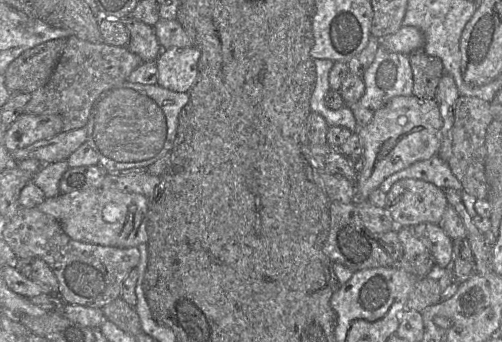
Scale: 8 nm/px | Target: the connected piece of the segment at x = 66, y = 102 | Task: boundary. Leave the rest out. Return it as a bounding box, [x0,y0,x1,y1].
[24,36,143,131]

